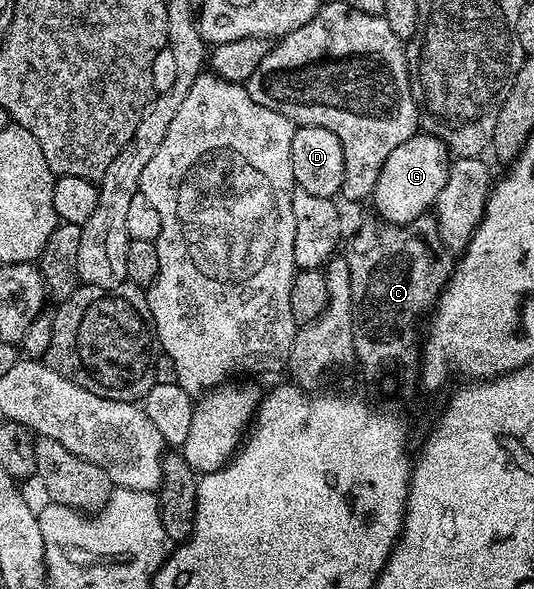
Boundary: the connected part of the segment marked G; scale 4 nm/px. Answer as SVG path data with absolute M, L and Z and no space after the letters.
M418 133L412 135L403 145L398 145L383 161L383 173L375 181L371 203L377 206L382 220L394 225L404 225L426 214L436 204L439 189L447 185L447 173L451 162L451 152L443 141L433 135Z

